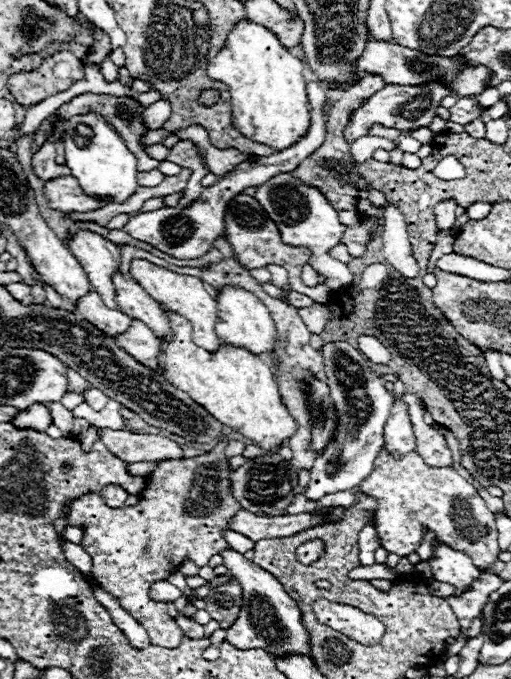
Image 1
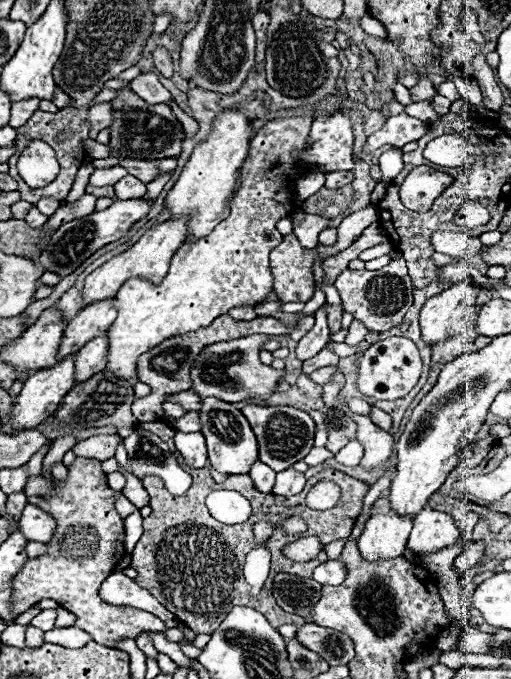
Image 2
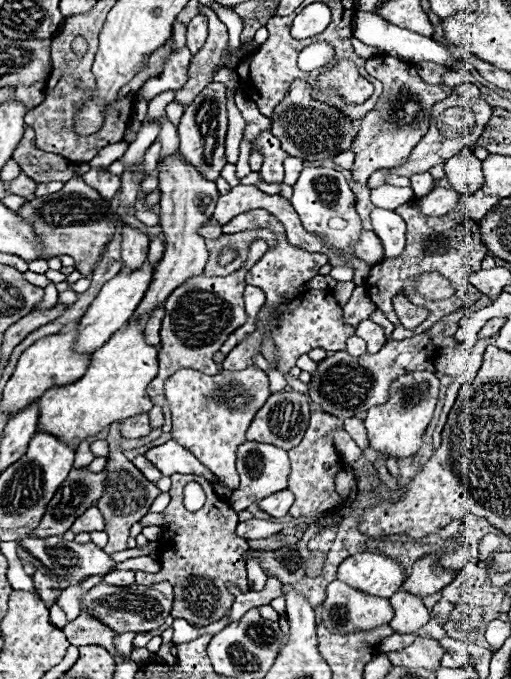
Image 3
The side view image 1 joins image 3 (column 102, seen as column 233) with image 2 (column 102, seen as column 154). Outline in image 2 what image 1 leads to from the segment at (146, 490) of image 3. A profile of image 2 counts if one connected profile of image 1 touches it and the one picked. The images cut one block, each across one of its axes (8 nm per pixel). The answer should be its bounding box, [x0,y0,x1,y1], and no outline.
[12,456,167,648]

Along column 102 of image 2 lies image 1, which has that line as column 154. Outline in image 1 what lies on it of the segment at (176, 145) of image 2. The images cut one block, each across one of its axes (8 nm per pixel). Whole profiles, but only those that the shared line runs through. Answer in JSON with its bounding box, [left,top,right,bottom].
[56,92,160,172]

